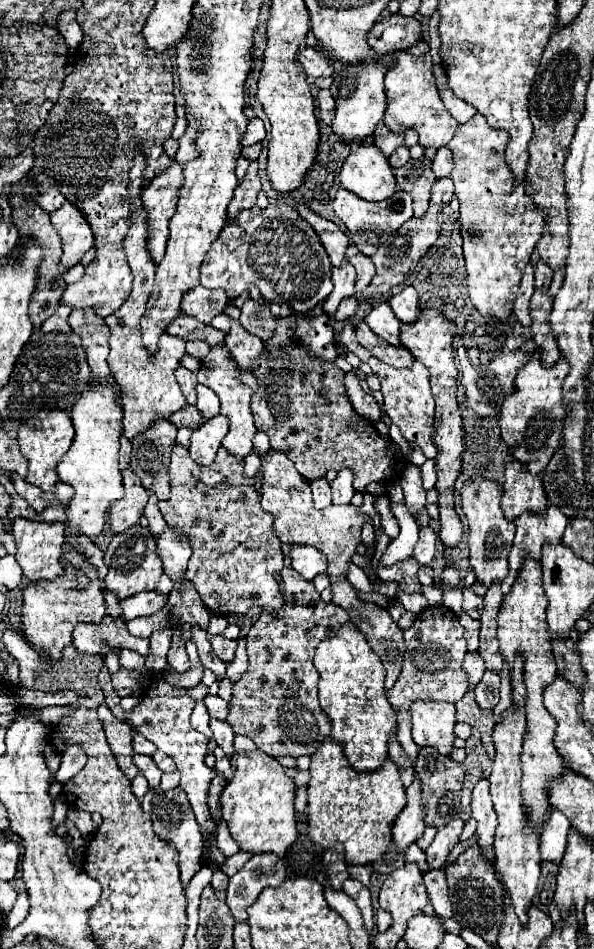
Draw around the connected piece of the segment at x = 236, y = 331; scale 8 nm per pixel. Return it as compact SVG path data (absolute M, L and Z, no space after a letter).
M233 320L233 326L231 330L227 332L225 336L225 342L227 342L227 348L233 352L233 358L237 360L237 364L241 366L241 370L245 372L251 372L251 366L253 366L253 360L259 358L265 350L263 342L257 338L257 336L251 336L239 322Z

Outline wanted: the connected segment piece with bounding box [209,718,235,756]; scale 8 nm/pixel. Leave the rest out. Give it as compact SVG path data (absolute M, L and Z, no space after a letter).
M211 718L209 724L211 724L211 730L213 730L213 736L215 736L217 744L223 748L223 752L227 756L233 756L233 738L235 738L235 734L233 734L231 726L227 724L227 720Z

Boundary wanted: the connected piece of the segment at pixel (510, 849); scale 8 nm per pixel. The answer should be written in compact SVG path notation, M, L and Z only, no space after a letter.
M515 660L515 670L511 676L511 700L513 706L503 714L503 722L495 726L493 730L493 744L495 744L495 760L493 760L493 770L489 776L491 782L491 798L493 806L499 818L497 832L495 832L495 842L493 842L493 852L495 852L495 872L497 880L503 884L505 894L511 898L511 906L515 908L519 922L525 926L527 924L527 910L531 906L533 896L537 894L537 882L539 882L539 870L541 870L541 856L539 856L539 836L527 828L523 820L523 810L521 810L521 766L519 766L519 752L521 752L521 742L523 742L523 732L525 732L525 720L523 712L519 712L519 704L523 704L525 688L523 688L523 660Z

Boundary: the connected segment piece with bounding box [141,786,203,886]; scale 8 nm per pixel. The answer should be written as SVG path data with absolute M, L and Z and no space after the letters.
M149 788L147 794L141 800L143 810L153 820L153 830L159 834L161 840L167 840L175 846L179 854L179 868L181 868L181 882L187 886L187 880L199 870L199 864L203 864L203 836L199 830L199 824L195 820L195 814L191 812L191 804L183 792L183 788L173 788L167 792L157 792L155 788Z

